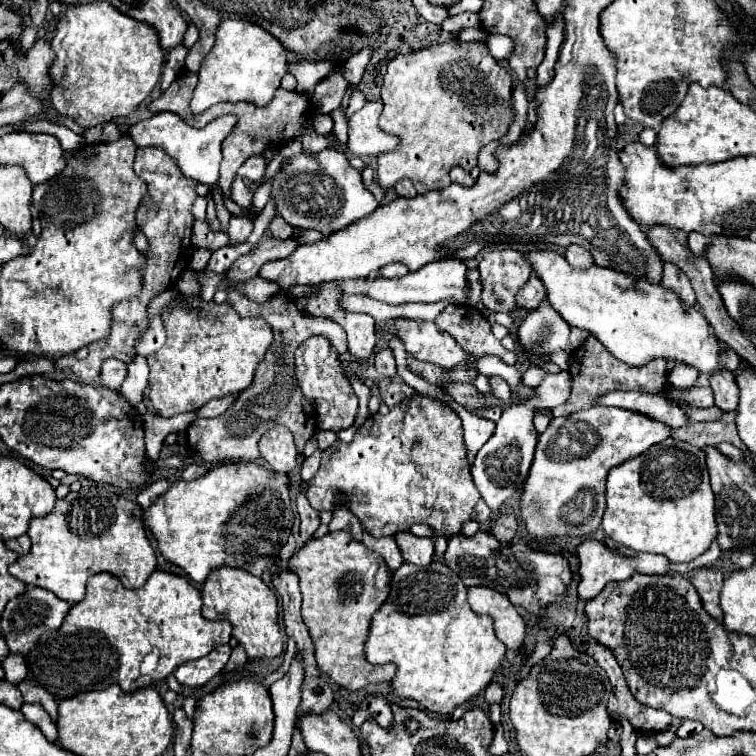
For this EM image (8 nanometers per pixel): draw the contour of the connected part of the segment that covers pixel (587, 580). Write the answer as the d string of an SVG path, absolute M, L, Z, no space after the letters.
M588 539L578 547L578 559L580 559L580 571L578 571L578 575L580 575L580 583L578 583L580 599L592 599L604 589L606 583L626 581L634 573L644 573L644 575L666 573L668 563L670 563L666 557L660 557L660 555L654 555L654 553L634 553L634 555L624 557L616 551L610 551L604 543L598 543L594 539Z

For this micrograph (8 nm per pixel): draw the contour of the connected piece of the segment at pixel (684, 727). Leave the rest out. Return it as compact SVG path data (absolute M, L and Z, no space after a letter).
M682 721L682 723L678 725L678 729L676 729L676 737L686 739L686 737L692 737L692 735L700 733L702 729L704 729L704 727L702 727L702 723L698 723L698 721Z

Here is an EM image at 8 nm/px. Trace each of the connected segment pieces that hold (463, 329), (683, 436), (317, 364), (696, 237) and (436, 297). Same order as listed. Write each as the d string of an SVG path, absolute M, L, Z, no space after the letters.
M450 305L438 315L436 323L474 357L496 355L506 363L510 361L510 365L516 363L516 353L502 347L502 343L492 335L490 323L476 309L468 305Z
M736 411L732 413L722 413L722 417L718 417L716 421L706 421L706 423L694 423L694 425L684 425L678 429L672 429L672 437L678 441L686 441L690 445L696 447L708 447L708 445L718 445L722 441L728 441L732 445L736 445L738 449L742 449L744 453L748 453L748 449L744 449L744 443L738 437L738 429L736 429Z
M310 337L304 341L294 353L294 373L300 385L302 395L312 403L318 413L318 427L328 431L348 429L354 423L358 413L358 399L344 375L340 373L340 359L338 353L324 341L324 337Z
M692 233L688 237L688 247L692 249L694 257L704 257L704 251L706 251L708 245L710 245L710 239L704 237L704 235L700 235L700 233Z
M440 259L424 265L422 269L408 273L406 277L398 279L384 279L384 277L366 277L366 279L350 279L338 281L338 289L344 295L368 295L376 301L384 301L388 305L404 305L404 303L436 303L442 299L452 299L456 303L466 303L468 281L466 281L466 265L460 259Z

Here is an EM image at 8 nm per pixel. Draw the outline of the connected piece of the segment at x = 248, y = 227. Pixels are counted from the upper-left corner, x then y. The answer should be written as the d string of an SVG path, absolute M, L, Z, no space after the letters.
M232 217L228 225L228 235L236 243L244 243L252 233L252 221L248 217Z

